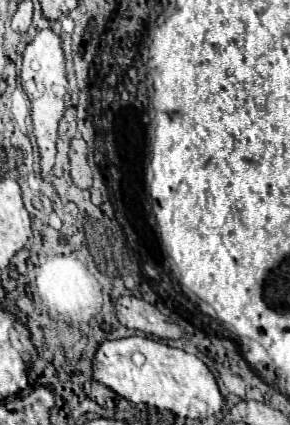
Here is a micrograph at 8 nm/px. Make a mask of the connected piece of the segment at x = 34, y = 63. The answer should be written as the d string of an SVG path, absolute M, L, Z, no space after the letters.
M53 28L41 30L33 42L27 44L23 52L23 70L21 70L21 84L27 96L31 98L33 104L33 130L41 154L41 170L43 176L47 176L55 164L55 154L57 154L57 126L59 120L63 118L67 98L69 98L69 88L67 88L67 72L65 72L65 54L61 48L61 36L53 32Z

